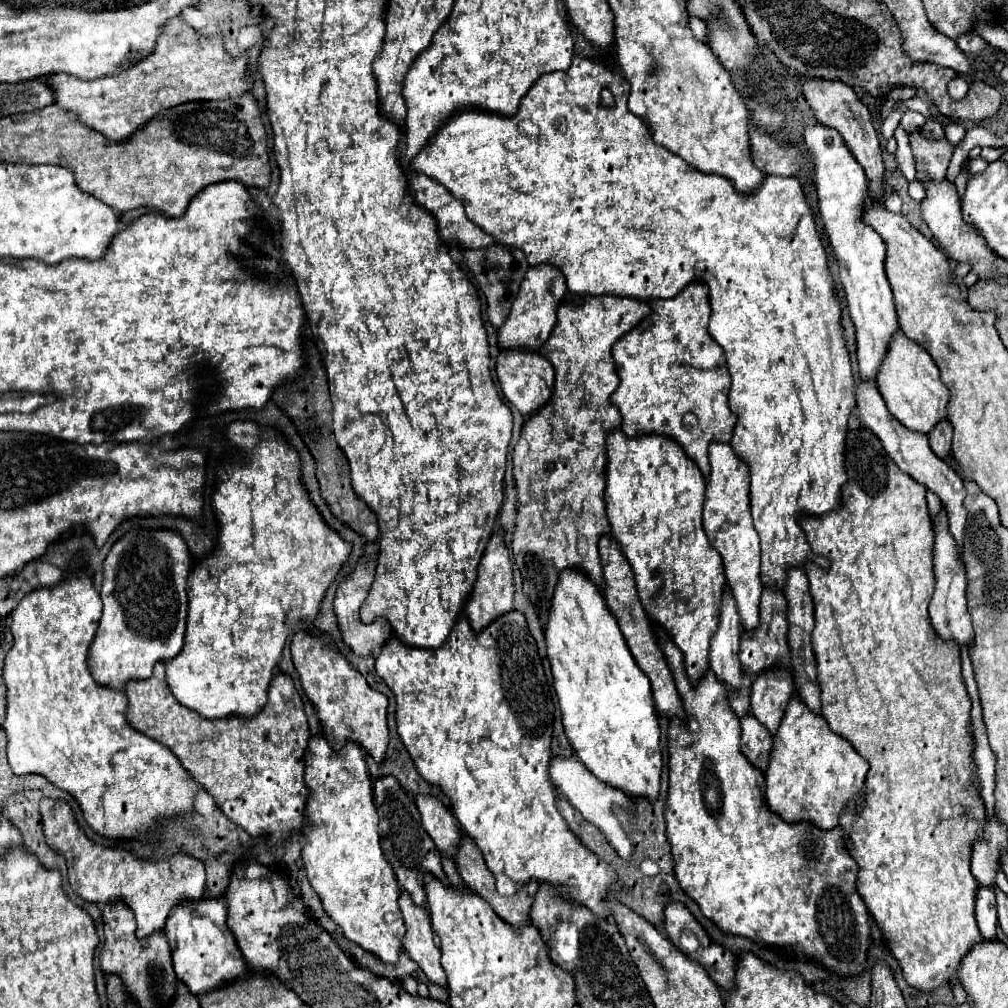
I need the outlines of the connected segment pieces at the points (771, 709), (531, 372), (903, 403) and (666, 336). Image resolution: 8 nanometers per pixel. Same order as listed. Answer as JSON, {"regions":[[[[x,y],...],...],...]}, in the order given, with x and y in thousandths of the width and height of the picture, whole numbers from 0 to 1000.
{"regions":[[[[767,663],[747,675],[745,681],[745,708],[765,726],[771,726],[783,692],[787,690],[787,675],[781,665]]],[[[501,347],[493,353],[493,375],[497,381],[497,387],[501,395],[519,411],[527,413],[537,403],[541,403],[549,391],[549,379],[551,379],[551,367],[545,357],[541,357],[535,351],[519,349],[519,347]]],[[[892,327],[886,333],[882,343],[882,351],[874,363],[872,375],[872,389],[880,401],[880,407],[902,427],[922,431],[930,419],[939,417],[939,401],[941,401],[941,387],[932,375],[932,367],[926,355],[914,347],[906,337],[896,335]]],[[[686,280],[678,290],[666,298],[646,298],[646,312],[638,315],[628,327],[624,327],[618,337],[613,337],[607,345],[607,353],[616,375],[614,385],[608,389],[606,399],[614,405],[618,413],[616,427],[622,435],[636,431],[658,431],[668,435],[686,454],[695,470],[703,472],[703,440],[721,440],[727,433],[731,413],[721,403],[721,391],[725,383],[725,373],[721,367],[721,357],[717,345],[703,333],[701,317],[705,312],[701,298],[701,284],[695,280]]]]}

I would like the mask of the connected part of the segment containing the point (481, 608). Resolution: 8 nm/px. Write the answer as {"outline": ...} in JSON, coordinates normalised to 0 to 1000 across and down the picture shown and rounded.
{"outline":[[[491,528],[481,544],[481,550],[475,560],[475,571],[471,577],[471,583],[467,587],[467,593],[461,601],[461,611],[471,627],[481,625],[491,613],[497,609],[503,609],[509,605],[509,563],[505,556],[505,548],[499,538],[499,528]]]}

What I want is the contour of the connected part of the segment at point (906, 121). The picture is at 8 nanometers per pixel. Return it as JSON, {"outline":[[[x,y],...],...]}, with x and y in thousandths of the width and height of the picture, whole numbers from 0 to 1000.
{"outline":[[[898,111],[898,115],[894,117],[894,123],[900,131],[906,131],[906,129],[912,129],[916,123],[918,123],[918,117],[912,113],[912,111]]]}

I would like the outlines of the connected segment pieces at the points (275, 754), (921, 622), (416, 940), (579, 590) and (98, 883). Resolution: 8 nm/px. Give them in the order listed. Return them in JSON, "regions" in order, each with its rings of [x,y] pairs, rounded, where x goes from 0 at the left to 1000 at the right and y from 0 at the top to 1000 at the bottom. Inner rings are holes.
{"regions":[[[[162,657],[154,661],[150,673],[146,673],[146,675],[130,675],[130,677],[124,681],[124,688],[126,688],[126,694],[128,694],[128,700],[126,700],[126,714],[128,714],[128,718],[130,718],[134,724],[146,728],[148,732],[160,736],[164,742],[168,742],[168,744],[180,754],[180,758],[184,760],[184,764],[195,774],[195,778],[199,778],[199,782],[203,782],[203,784],[213,792],[217,804],[219,804],[229,815],[233,815],[235,819],[239,819],[247,829],[265,829],[267,839],[273,837],[273,835],[277,835],[277,833],[287,831],[289,827],[301,827],[301,819],[303,819],[303,800],[305,800],[305,792],[307,792],[307,782],[303,780],[303,774],[301,774],[301,768],[303,768],[303,742],[305,742],[305,738],[307,738],[309,726],[307,726],[307,714],[305,714],[305,708],[303,708],[303,702],[301,702],[301,694],[299,694],[297,687],[293,685],[289,671],[277,669],[277,671],[271,673],[271,677],[269,677],[269,681],[267,681],[267,694],[265,694],[263,704],[261,704],[259,708],[247,712],[247,714],[243,714],[243,712],[221,712],[221,714],[217,714],[217,716],[205,716],[203,712],[197,712],[195,706],[191,706],[191,704],[188,704],[188,702],[182,702],[182,700],[172,692],[170,685],[166,683],[166,677],[164,677],[164,659],[162,659]]],[[[850,427],[850,429],[842,429],[840,433],[840,452],[838,452],[838,460],[840,460],[840,470],[842,470],[842,476],[840,480],[836,482],[836,502],[832,506],[826,506],[822,510],[816,510],[816,512],[799,512],[795,514],[795,522],[799,526],[799,532],[805,540],[805,546],[813,552],[818,552],[824,556],[824,563],[822,565],[816,565],[814,562],[807,560],[807,558],[801,558],[799,560],[799,567],[801,567],[801,573],[803,573],[803,583],[805,583],[805,591],[807,591],[807,599],[809,599],[809,625],[807,625],[807,643],[809,643],[809,651],[811,651],[811,661],[813,661],[813,677],[814,677],[814,698],[816,698],[816,712],[820,714],[820,718],[828,724],[828,728],[840,732],[850,744],[854,750],[858,750],[862,754],[862,772],[860,772],[860,788],[858,788],[858,802],[856,806],[852,808],[846,808],[844,806],[844,798],[842,798],[842,804],[838,808],[834,808],[834,813],[832,813],[832,819],[836,821],[836,831],[838,831],[838,839],[842,843],[842,847],[848,851],[850,859],[852,859],[852,865],[850,865],[850,885],[852,889],[856,891],[856,895],[860,897],[862,901],[862,907],[866,909],[868,917],[872,919],[872,923],[876,925],[878,929],[878,935],[884,942],[884,946],[890,950],[894,962],[896,962],[896,968],[898,968],[898,974],[910,982],[916,982],[916,984],[928,984],[930,980],[938,978],[938,976],[943,976],[945,972],[951,974],[951,968],[949,968],[949,962],[951,962],[951,956],[953,952],[959,948],[959,944],[975,935],[975,929],[969,921],[969,913],[967,913],[967,889],[969,889],[969,873],[965,871],[963,867],[963,845],[965,845],[965,837],[969,833],[975,831],[975,823],[977,823],[977,802],[973,800],[973,796],[969,796],[969,790],[965,788],[965,778],[963,778],[963,772],[965,772],[965,732],[961,732],[961,708],[963,708],[963,694],[961,694],[961,688],[957,685],[957,677],[955,677],[955,671],[953,671],[953,651],[951,651],[951,641],[947,637],[930,637],[930,633],[926,633],[926,623],[922,621],[922,609],[920,609],[920,603],[922,603],[922,597],[926,593],[926,583],[928,583],[928,562],[926,562],[926,522],[924,522],[924,514],[922,514],[922,506],[920,506],[920,498],[918,498],[918,484],[912,480],[912,478],[906,478],[898,468],[894,468],[890,464],[890,460],[878,450],[872,435],[862,427]]],[[[398,885],[396,899],[404,919],[402,944],[406,946],[408,952],[416,956],[426,974],[434,978],[443,978],[443,968],[441,962],[438,960],[438,944],[430,935],[430,921],[426,907],[416,899],[412,899],[410,893],[404,889],[404,885]]],[[[566,563],[557,567],[541,621],[541,635],[543,651],[551,673],[551,685],[559,706],[561,728],[576,756],[598,778],[612,782],[626,792],[642,792],[644,796],[650,796],[656,784],[658,748],[654,742],[656,726],[646,681],[632,657],[626,653],[626,647],[620,639],[614,621],[608,609],[602,605],[598,589],[578,567]]],[[[41,796],[43,825],[47,837],[64,851],[68,877],[74,887],[90,897],[126,897],[136,911],[136,931],[146,931],[164,921],[168,905],[184,895],[197,895],[203,887],[203,859],[199,853],[184,847],[168,849],[162,855],[142,855],[128,843],[106,841],[90,835],[76,819],[66,796]]]]}

